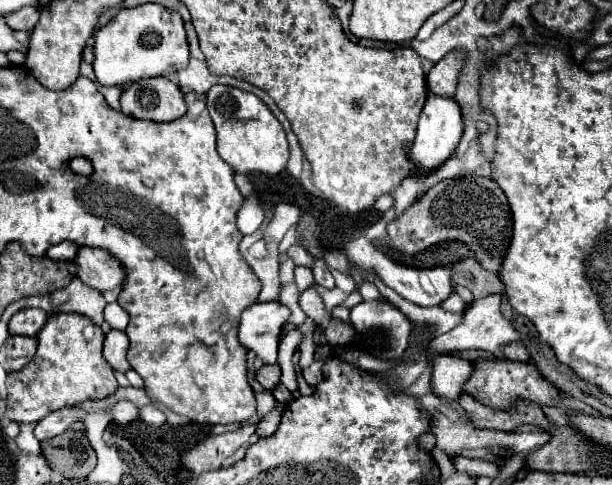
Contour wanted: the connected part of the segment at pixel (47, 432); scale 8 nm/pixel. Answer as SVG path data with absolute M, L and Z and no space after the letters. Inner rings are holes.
M72 407L72 409L60 409L48 417L44 417L44 423L40 421L38 427L34 429L34 435L38 441L44 441L44 439L52 439L56 435L60 435L64 429L68 429L70 423L74 421L80 421L84 417L82 409L78 407Z

